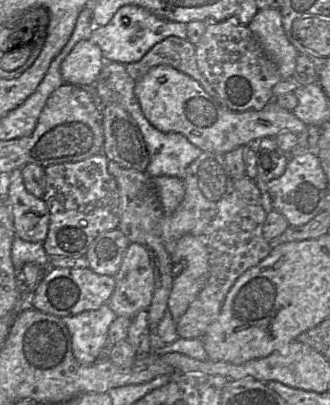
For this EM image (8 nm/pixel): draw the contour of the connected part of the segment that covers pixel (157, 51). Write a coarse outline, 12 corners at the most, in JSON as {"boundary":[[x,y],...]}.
{"boundary":[[169,36],[138,62],[124,65],[135,81],[158,65],[197,80],[220,105],[225,101],[199,70],[195,45]]}

